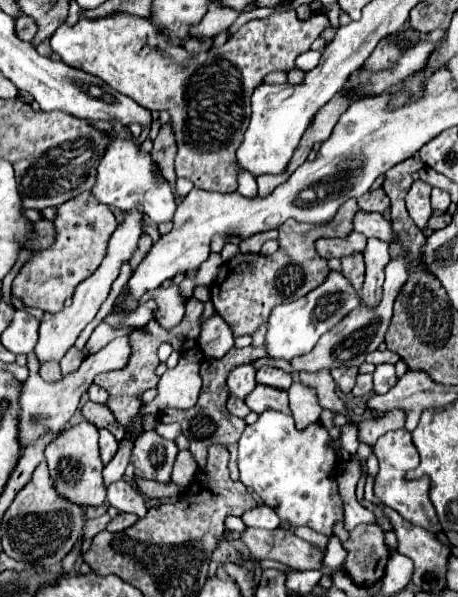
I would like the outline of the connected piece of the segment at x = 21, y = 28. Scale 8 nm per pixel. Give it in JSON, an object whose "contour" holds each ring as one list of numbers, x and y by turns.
{"contour":[[20,16,18,20,16,20,16,32,18,32,18,36,22,38,22,40,26,40,26,42,30,42,34,36,36,36,36,22,30,18,30,16]]}

